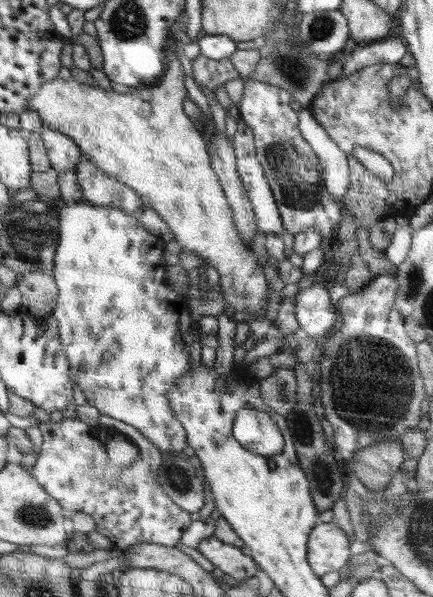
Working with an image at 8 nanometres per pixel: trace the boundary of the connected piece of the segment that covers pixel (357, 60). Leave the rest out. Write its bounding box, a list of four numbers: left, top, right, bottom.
[339,34,407,78]

